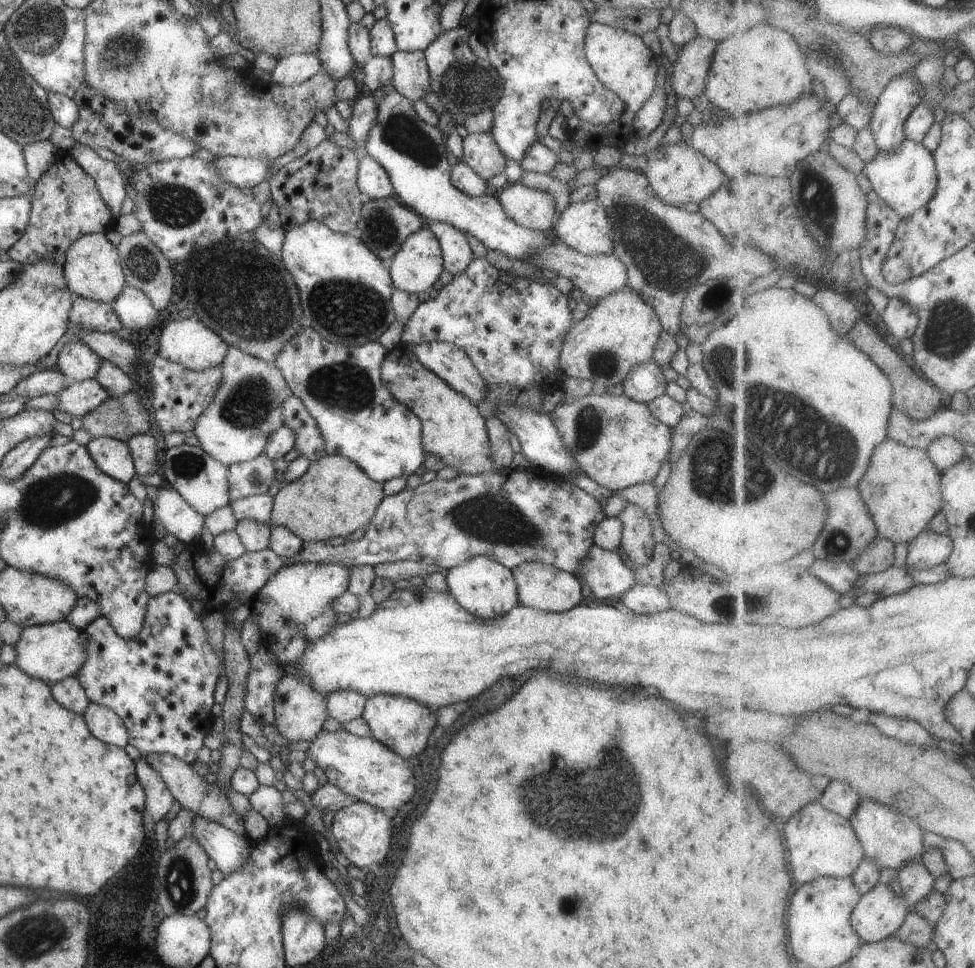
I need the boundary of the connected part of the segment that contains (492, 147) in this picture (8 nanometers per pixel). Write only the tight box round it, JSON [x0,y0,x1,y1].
[462,133,506,180]

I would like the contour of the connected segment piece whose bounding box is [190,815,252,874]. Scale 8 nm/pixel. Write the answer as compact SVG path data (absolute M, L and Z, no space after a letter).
M199 815L192 822L190 834L198 840L202 850L211 858L220 872L230 874L246 866L250 860L250 842Z

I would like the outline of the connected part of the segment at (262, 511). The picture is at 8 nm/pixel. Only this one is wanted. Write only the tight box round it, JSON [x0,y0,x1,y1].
[228,493,274,525]

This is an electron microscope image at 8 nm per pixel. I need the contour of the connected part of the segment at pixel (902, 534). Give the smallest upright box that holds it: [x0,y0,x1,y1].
[860,438,945,545]

